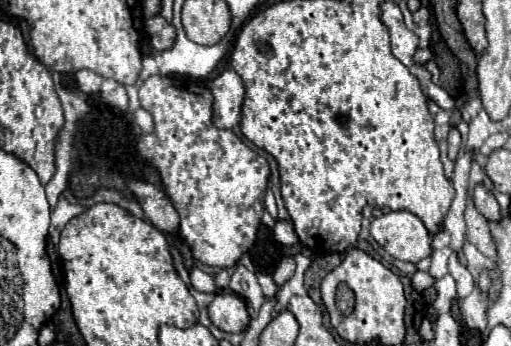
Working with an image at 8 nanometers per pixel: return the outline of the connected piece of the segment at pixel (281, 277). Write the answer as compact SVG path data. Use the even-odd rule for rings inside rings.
M284 257L280 263L278 263L278 267L276 267L276 271L274 271L274 281L278 283L278 285L284 285L290 277L292 277L292 273L294 273L294 259L292 257Z

